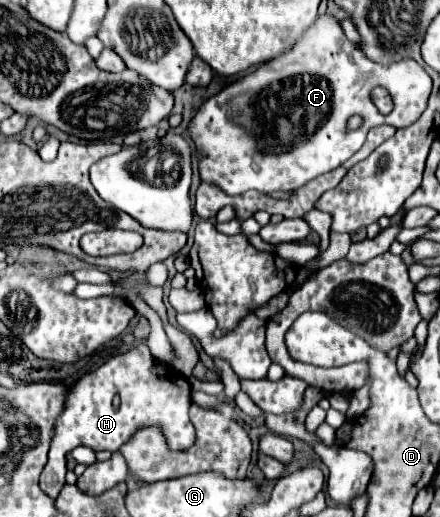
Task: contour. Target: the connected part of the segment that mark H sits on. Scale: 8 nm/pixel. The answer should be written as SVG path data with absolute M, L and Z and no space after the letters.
M141 340L125 354L109 358L95 372L79 378L67 398L61 416L53 428L49 460L40 475L39 485L49 498L57 498L66 483L66 455L75 446L89 446L91 450L115 452L121 444L143 428L159 428L169 450L191 448L197 440L195 428L189 420L191 386L187 378L173 366L155 362L147 340Z

